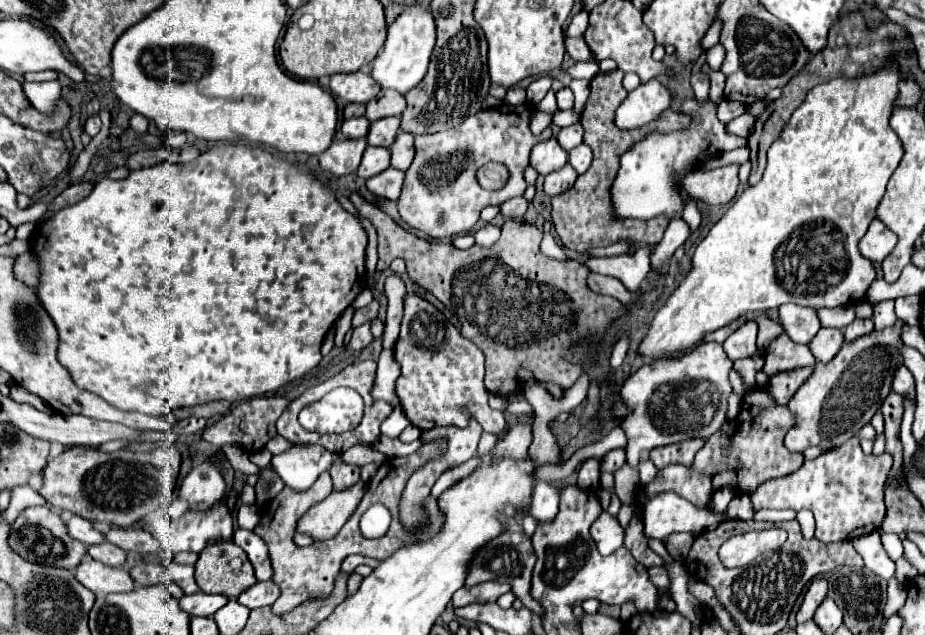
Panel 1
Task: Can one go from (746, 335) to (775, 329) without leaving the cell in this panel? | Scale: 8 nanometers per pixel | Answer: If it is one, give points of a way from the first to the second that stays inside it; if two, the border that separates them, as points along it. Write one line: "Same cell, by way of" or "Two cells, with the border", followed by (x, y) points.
Two cells, with the border (752, 318), (758, 325), (758, 335), (756, 342), (757, 347), (759, 349), (759, 353)

